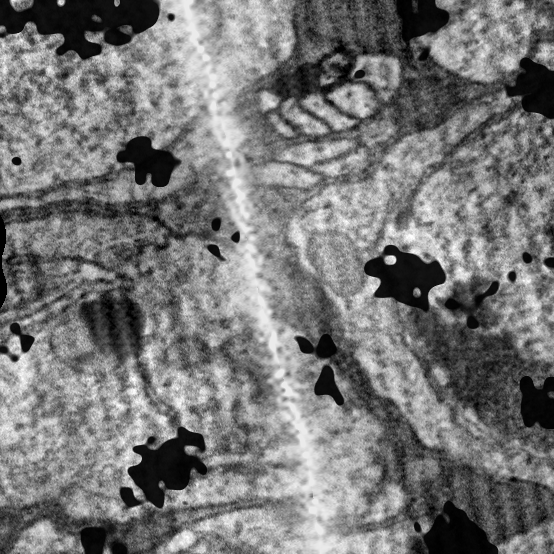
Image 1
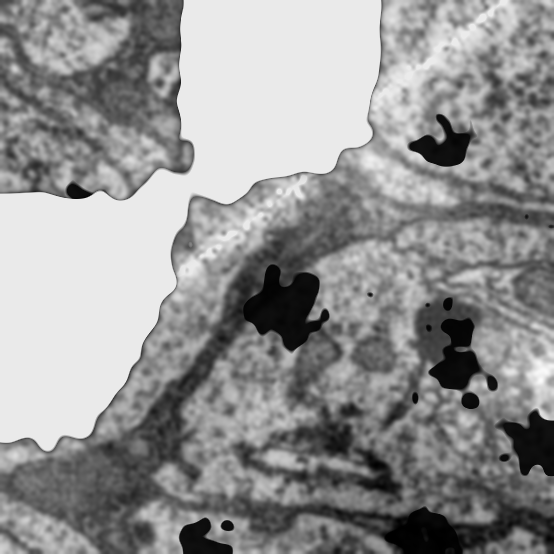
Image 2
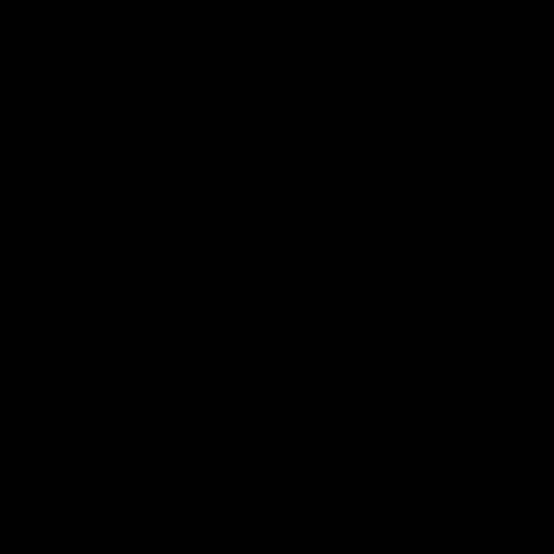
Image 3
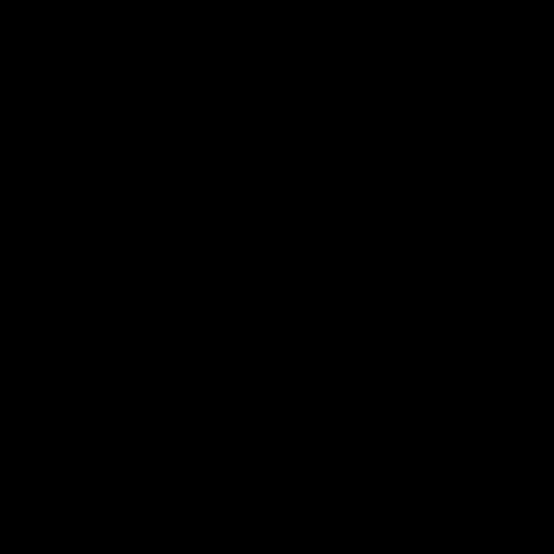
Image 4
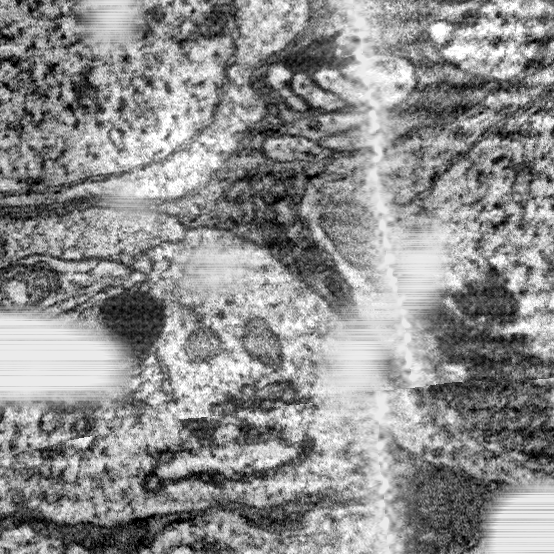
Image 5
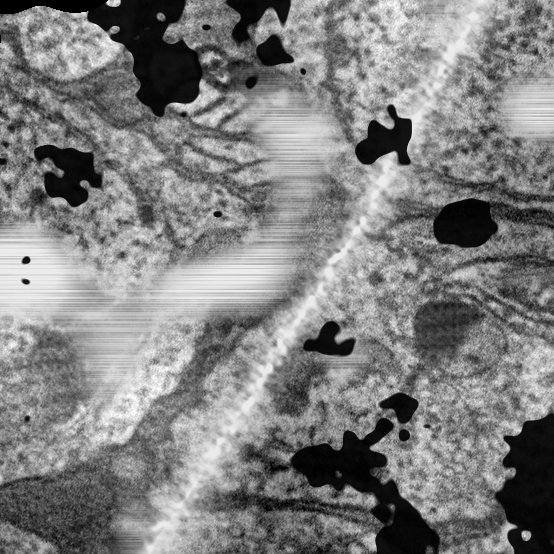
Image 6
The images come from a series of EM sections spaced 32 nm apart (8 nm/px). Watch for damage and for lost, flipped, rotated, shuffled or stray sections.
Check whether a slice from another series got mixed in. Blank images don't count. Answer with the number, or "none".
none

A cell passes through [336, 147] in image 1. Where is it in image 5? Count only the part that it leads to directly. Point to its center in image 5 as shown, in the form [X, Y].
[318, 127]

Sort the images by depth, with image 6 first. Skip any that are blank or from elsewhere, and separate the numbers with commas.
6, 1, 2, 5

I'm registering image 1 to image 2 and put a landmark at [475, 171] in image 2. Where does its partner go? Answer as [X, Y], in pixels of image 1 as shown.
[85, 166]

